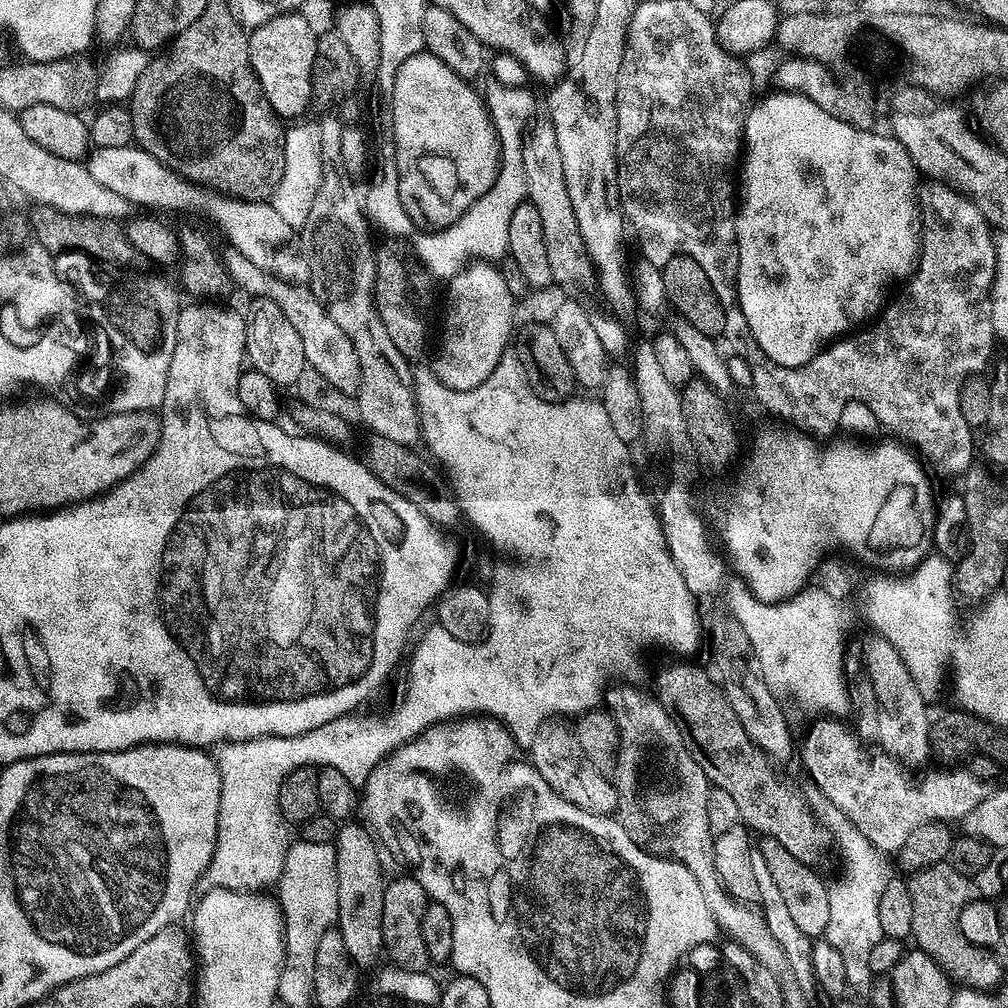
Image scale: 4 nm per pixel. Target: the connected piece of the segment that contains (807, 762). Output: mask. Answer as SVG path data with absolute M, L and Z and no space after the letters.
M844 728L818 729L816 744L810 745L804 756L804 768L820 787L819 791L882 854L899 852L906 838L910 838L918 826L963 821L964 816L974 810L974 806L978 806L986 795L986 786L975 781L966 770L932 772L921 782L920 788L908 784L903 771L892 772L889 776L872 776L872 764L867 756L869 753L849 729L848 732Z

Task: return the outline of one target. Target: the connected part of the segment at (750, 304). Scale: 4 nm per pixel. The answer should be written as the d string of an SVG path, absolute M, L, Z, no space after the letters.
M776 90L773 93L773 96L768 96L765 100L757 99L749 107L748 116L744 120L744 149L742 152L744 193L742 191L739 193L736 210L738 274L734 283L736 285L736 303L740 305L742 314L746 314L746 326L750 326L750 334L754 338L754 342L758 342L762 354L766 354L766 358L770 358L778 366L797 368L803 364L809 364L819 352L824 351L837 338L859 329L861 326L867 325L873 318L879 317L889 299L888 291L896 283L899 285L901 282L907 281L915 272L920 258L922 209L918 203L918 188L916 192L918 170L914 166L910 154L906 154L902 142L898 142L895 136L891 134L883 136L882 133L876 132L877 130L850 126L846 122L826 114L826 110L822 110L822 106L814 106L814 102L810 102L810 98L799 96L796 92Z

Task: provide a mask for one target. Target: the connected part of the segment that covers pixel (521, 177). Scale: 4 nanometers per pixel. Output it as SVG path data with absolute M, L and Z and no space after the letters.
M497 82L492 86L488 96L486 92L486 103L492 116L492 125L496 128L496 137L500 139L500 172L494 186L490 186L490 190L486 190L486 194L482 194L482 198L478 198L478 202L474 202L474 206L470 206L470 210L462 214L462 218L458 218L458 222L454 222L449 228L416 230L412 236L411 251L415 259L437 281L451 280L465 264L475 258L484 262L499 261L499 256L503 257L508 250L510 214L514 214L514 210L518 210L518 206L528 200L523 150L526 129L537 115L536 100L528 93L527 87L515 88Z

